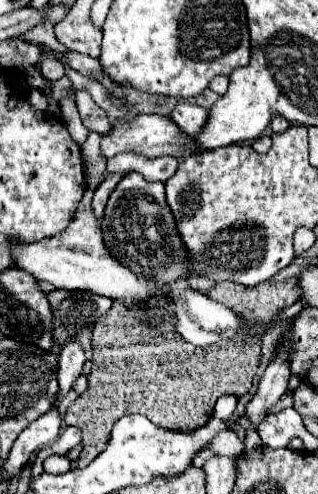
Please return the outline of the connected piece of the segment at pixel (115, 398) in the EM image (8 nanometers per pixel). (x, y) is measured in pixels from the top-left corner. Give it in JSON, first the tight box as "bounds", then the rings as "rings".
{"bounds":[63,303,261,467],"rings":[[[113,303],[111,309],[95,323],[95,329],[93,329],[93,357],[91,357],[91,363],[93,363],[93,369],[91,373],[87,375],[87,381],[89,381],[89,387],[85,391],[85,395],[79,395],[67,409],[63,421],[67,425],[75,425],[83,431],[83,451],[81,451],[81,457],[77,461],[79,467],[85,467],[93,457],[97,457],[101,453],[101,449],[107,447],[107,441],[111,437],[111,429],[115,425],[117,419],[121,419],[123,415],[133,415],[133,413],[141,413],[145,415],[147,419],[151,419],[153,423],[159,423],[159,427],[175,427],[175,429],[181,429],[181,431],[195,431],[197,427],[201,427],[203,423],[207,423],[207,419],[211,419],[213,415],[213,407],[217,403],[219,397],[223,395],[245,395],[251,391],[253,387],[253,377],[255,377],[255,371],[259,367],[259,361],[261,361],[261,339],[251,339],[251,343],[231,343],[231,341],[223,341],[221,345],[211,345],[211,347],[195,347],[183,339],[179,339],[179,335],[175,335],[175,331],[171,331],[171,319],[167,319],[167,307],[163,307],[163,303],[151,303],[151,307],[143,307],[143,311],[127,311],[127,307],[119,307],[119,303]]]}

